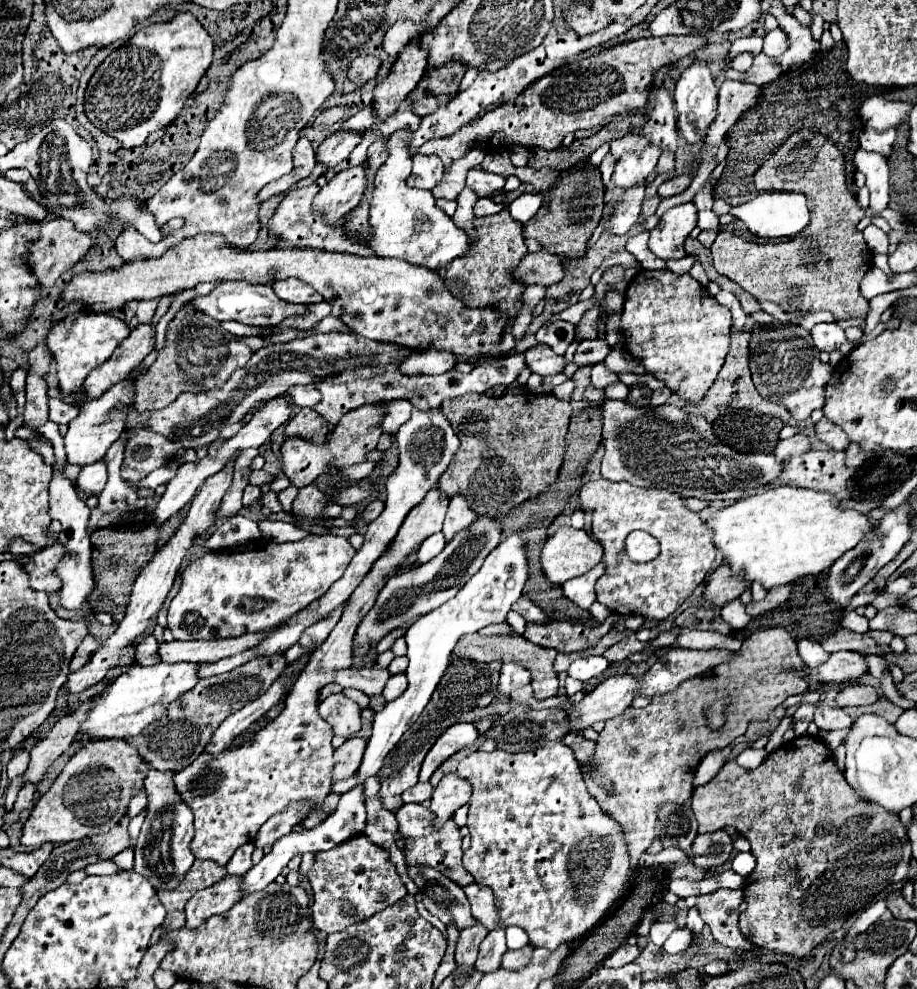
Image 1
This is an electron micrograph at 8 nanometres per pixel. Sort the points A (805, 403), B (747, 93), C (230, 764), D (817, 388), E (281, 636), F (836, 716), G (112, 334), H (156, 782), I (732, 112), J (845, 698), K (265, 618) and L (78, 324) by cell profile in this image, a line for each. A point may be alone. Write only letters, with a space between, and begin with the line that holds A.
A D
B I
C
E
F
G L
H
J
K

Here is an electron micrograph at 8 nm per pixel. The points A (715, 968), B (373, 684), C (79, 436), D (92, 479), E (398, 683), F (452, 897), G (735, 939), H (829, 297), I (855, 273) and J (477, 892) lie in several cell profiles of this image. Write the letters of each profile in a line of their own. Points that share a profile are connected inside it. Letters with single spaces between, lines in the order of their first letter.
A
B
C
D
E
F
G
H I
J

